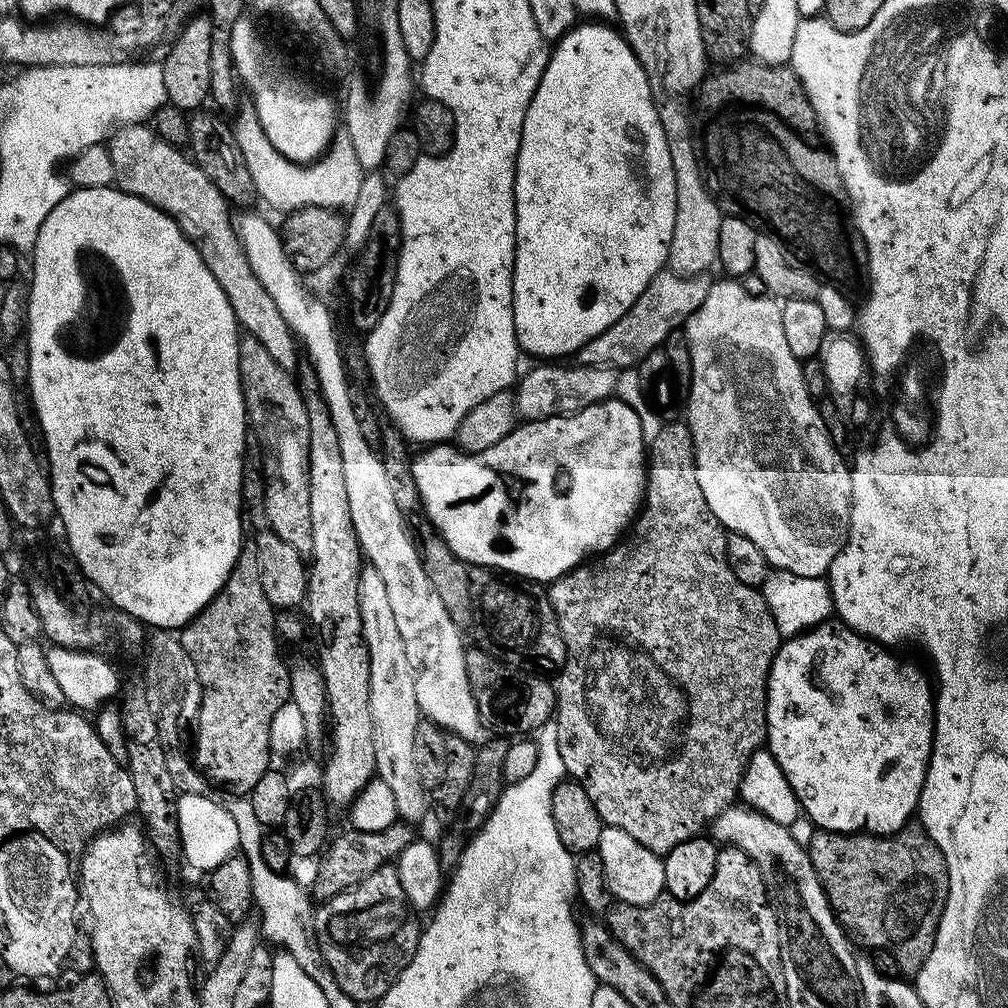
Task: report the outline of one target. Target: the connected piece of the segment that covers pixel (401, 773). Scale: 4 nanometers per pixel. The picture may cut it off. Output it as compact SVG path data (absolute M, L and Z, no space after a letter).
M371 566L361 567L358 602L370 664L370 718L374 726L376 776L390 786L397 817L404 822L417 822L427 814L428 804L430 808L430 792L418 778L418 764L414 762L414 734L422 719L414 690L416 673L412 659L406 654L402 634L398 634L398 625L394 623L390 598L386 598L386 585L378 570Z

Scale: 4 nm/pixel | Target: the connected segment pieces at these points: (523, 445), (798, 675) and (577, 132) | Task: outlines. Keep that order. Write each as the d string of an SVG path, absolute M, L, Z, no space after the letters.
M615 398L603 400L602 403L594 406L586 406L581 412L575 412L572 416L551 416L545 420L530 420L521 423L513 428L510 434L506 434L502 442L494 442L494 446L489 446L487 450L466 452L451 443L441 442L425 447L421 452L424 453L420 457L417 455L412 461L414 486L418 486L424 515L440 532L440 537L444 539L446 546L454 550L456 557L469 566L499 570L516 578L539 582L544 586L574 571L578 565L585 563L589 558L617 547L618 541L629 531L630 525L635 521L644 502L646 441L642 438L642 422L638 422L638 414L634 414L634 410L626 406L626 402Z
M825 622L804 632L801 636L789 636L781 643L776 652L774 662L768 675L768 697L766 698L766 722L768 723L767 751L782 766L782 774L786 774L786 782L794 790L796 799L805 817L816 823L817 829L826 832L846 832L849 834L871 834L873 836L891 836L900 831L913 819L920 803L922 786L928 773L928 759L932 753L932 734L936 721L936 706L934 703L934 684L928 680L912 664L903 664L891 656L887 647L881 646L860 636L845 624Z
M583 22L577 23L569 32L565 32L563 36L555 41L554 47L551 49L548 57L548 65L540 79L538 90L534 94L534 98L530 102L530 106L526 110L526 118L522 122L522 138L520 139L520 149L518 150L518 158L516 159L516 177L514 178L514 202L516 203L516 257L514 258L514 278L512 279L512 309L514 310L514 330L516 331L516 342L520 346L521 353L532 356L544 356L540 358L560 358L556 356L568 356L579 353L582 346L586 346L586 342L590 342L594 338L598 338L598 334L602 334L606 330L610 330L610 326L614 326L614 322L618 322L618 318L622 318L622 314L626 314L626 310L630 310L630 306L634 306L634 302L638 302L638 298L646 290L646 286L650 286L650 282L659 272L665 271L668 262L668 251L670 250L670 238L674 234L674 218L676 217L676 179L674 178L674 162L670 162L670 146L666 142L666 134L662 130L662 122L658 118L658 110L656 104L652 100L652 91L648 85L648 79L644 73L644 68L640 64L640 60L636 57L633 45L629 44L627 39L619 31L616 32L604 22Z

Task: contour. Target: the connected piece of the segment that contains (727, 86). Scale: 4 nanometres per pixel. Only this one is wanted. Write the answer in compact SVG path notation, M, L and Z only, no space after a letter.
M744 60L736 65L727 67L728 70L718 70L707 73L703 82L696 91L699 104L714 110L727 104L728 98L740 100L745 98L748 102L762 102L765 109L777 115L786 124L790 125L796 133L803 138L803 142L815 148L821 147L822 134L817 114L813 104L809 102L808 95L797 77L796 71L790 66L766 65L756 60Z

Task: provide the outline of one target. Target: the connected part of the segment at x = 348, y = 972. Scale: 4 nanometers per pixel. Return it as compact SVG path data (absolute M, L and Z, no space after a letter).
M385 866L374 870L374 874L370 874L370 878L366 878L361 884L355 884L353 888L340 892L337 896L329 896L315 913L316 941L324 955L324 962L334 974L338 986L342 986L342 990L357 1002L381 1000L392 989L396 977L412 959L420 944L422 924L412 917L414 912L404 898L402 882L392 884L392 880L400 880L395 867Z

